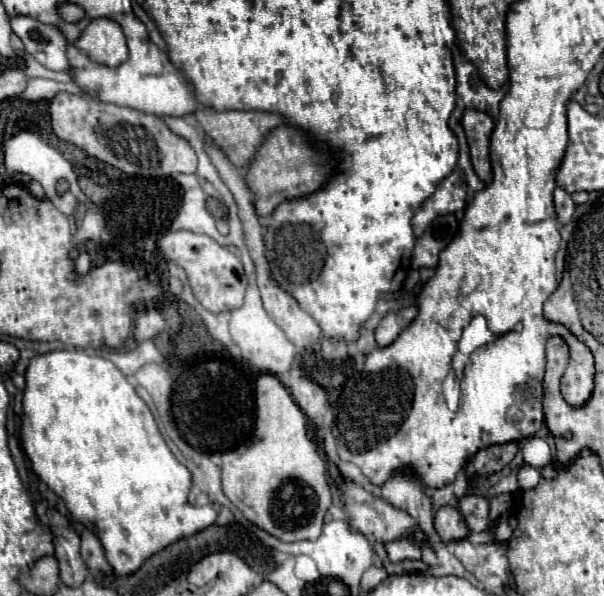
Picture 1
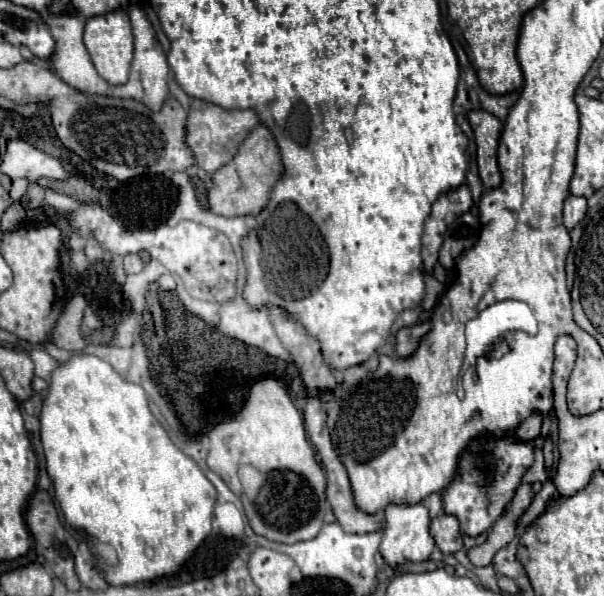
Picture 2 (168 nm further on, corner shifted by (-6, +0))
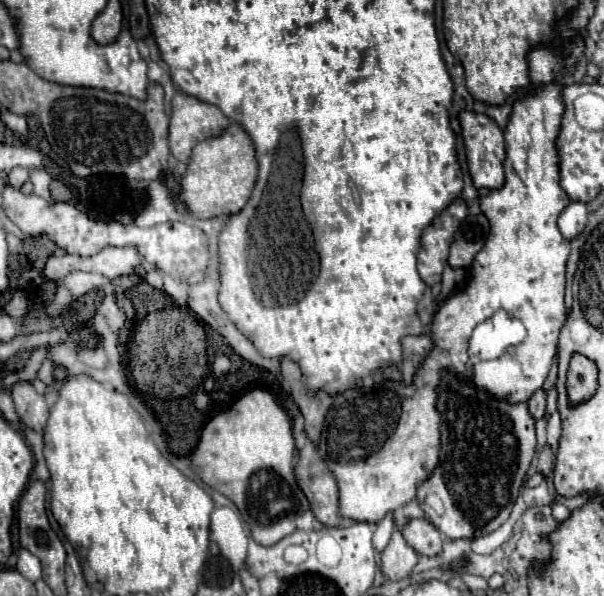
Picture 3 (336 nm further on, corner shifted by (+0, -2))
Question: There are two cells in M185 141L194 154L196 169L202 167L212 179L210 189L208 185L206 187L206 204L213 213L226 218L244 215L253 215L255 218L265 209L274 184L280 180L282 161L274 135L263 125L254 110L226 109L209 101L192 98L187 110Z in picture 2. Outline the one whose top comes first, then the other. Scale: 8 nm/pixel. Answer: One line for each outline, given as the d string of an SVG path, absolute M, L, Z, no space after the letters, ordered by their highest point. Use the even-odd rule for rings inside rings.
M192 98L187 110L185 141L188 149L194 154L196 169L202 167L204 171L208 171L208 176L214 174L234 158L240 143L244 142L258 123L261 121L252 109L226 109L209 101Z
M258 123L240 143L234 158L209 175L212 185L210 189L208 185L206 187L206 204L213 213L226 218L244 215L253 215L255 218L269 203L272 188L280 180L281 171L282 161L275 137L266 125Z

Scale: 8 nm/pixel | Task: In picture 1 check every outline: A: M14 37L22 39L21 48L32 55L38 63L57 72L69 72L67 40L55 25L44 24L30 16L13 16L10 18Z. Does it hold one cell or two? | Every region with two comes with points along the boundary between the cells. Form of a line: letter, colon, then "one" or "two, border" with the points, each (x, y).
A: one

